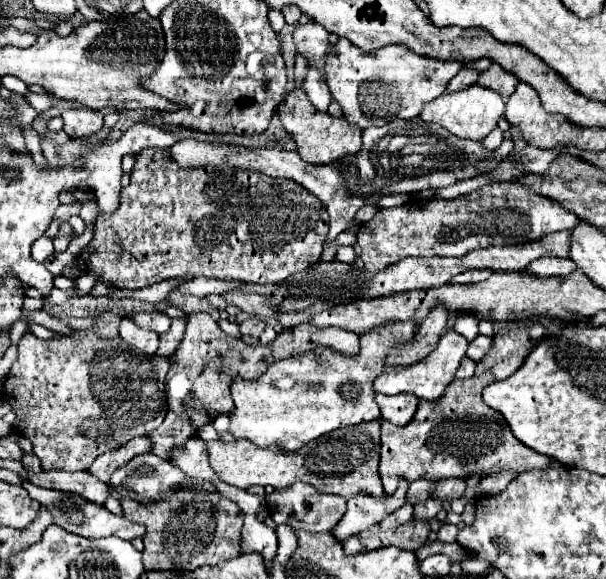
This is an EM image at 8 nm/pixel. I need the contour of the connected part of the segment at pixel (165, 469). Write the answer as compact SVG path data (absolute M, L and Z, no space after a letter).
M148 452L132 458L128 464L118 468L110 476L108 484L130 488L144 500L156 502L156 500L166 500L184 482L186 476L176 466Z

